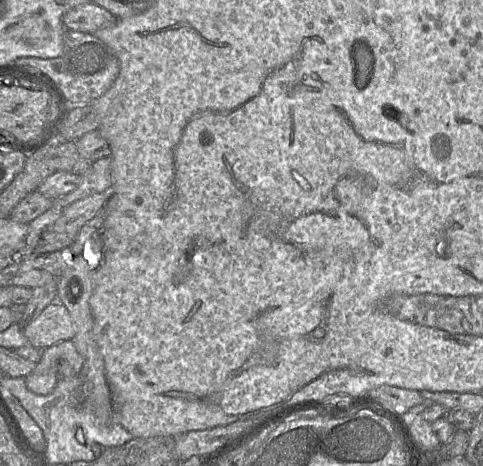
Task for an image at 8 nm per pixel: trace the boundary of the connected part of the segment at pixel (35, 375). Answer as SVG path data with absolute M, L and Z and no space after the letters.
M72 340L61 341L42 351L34 371L25 377L27 388L37 395L50 394L58 380L58 365L61 360L68 361L75 373L80 373L83 359L74 343Z

